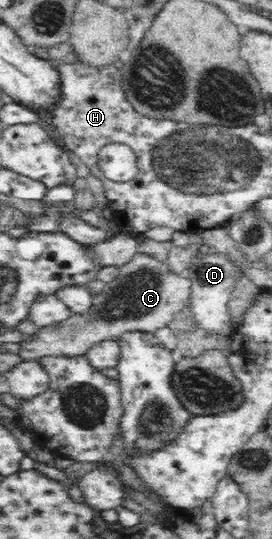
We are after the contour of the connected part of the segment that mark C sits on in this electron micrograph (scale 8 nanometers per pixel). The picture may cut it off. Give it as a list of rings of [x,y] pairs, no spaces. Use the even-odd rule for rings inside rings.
[[[138,254],[135,260],[121,266],[120,275],[105,285],[105,288],[99,294],[93,296],[94,305],[90,313],[84,315],[73,314],[70,320],[54,325],[54,327],[40,328],[40,333],[36,337],[28,336],[28,341],[21,344],[19,355],[25,362],[38,362],[42,358],[48,357],[68,357],[76,359],[88,355],[98,343],[104,341],[119,341],[122,335],[129,332],[152,333],[158,329],[167,327],[173,322],[173,316],[181,310],[189,300],[191,294],[191,281],[182,274],[174,274],[166,269],[164,262],[148,254]]]

